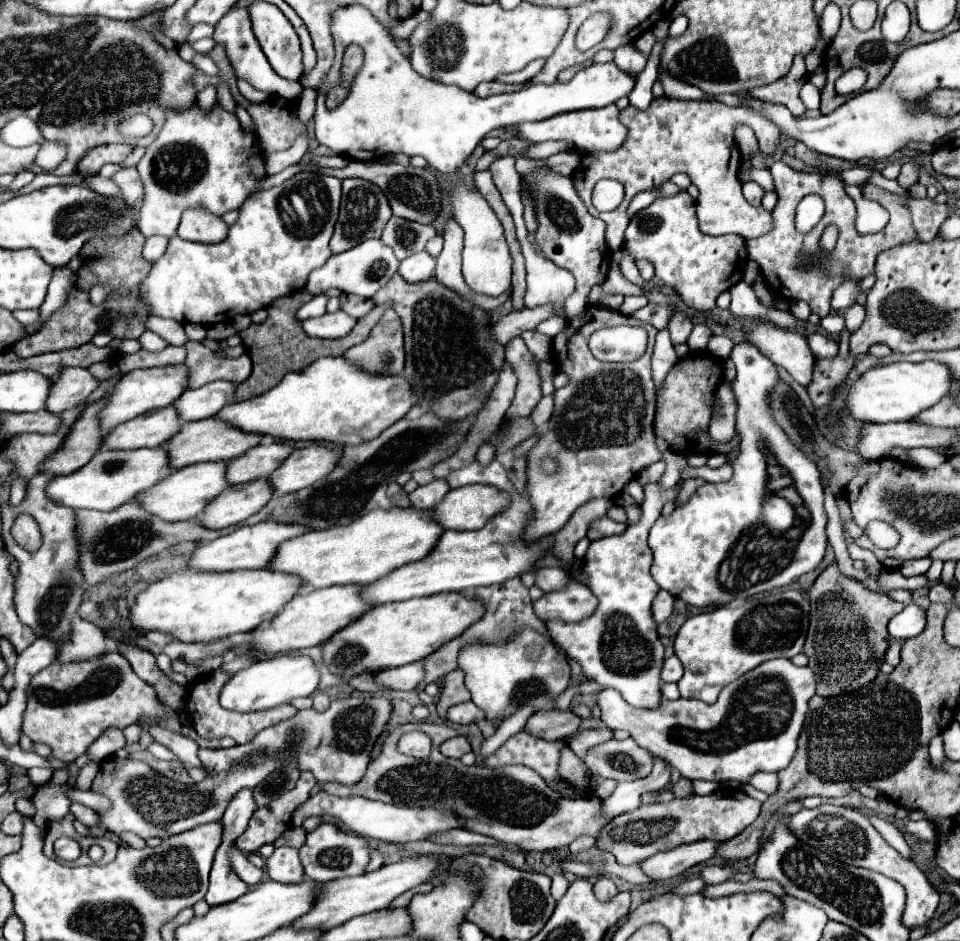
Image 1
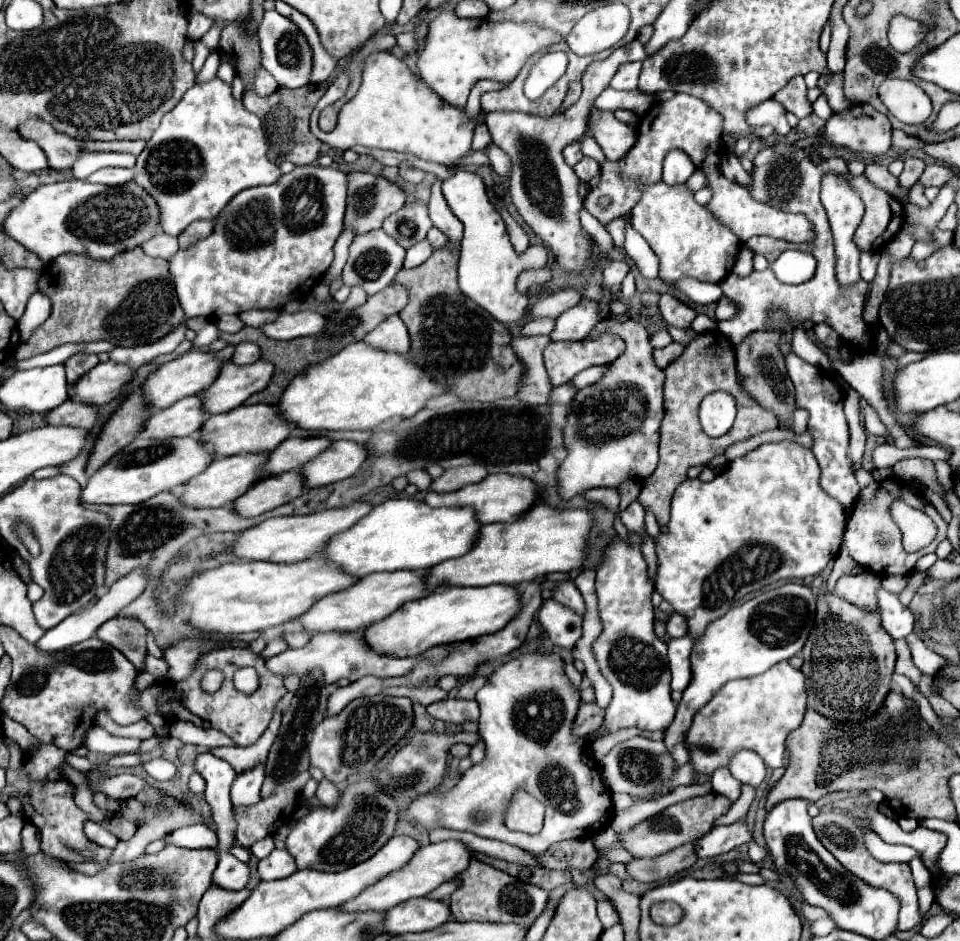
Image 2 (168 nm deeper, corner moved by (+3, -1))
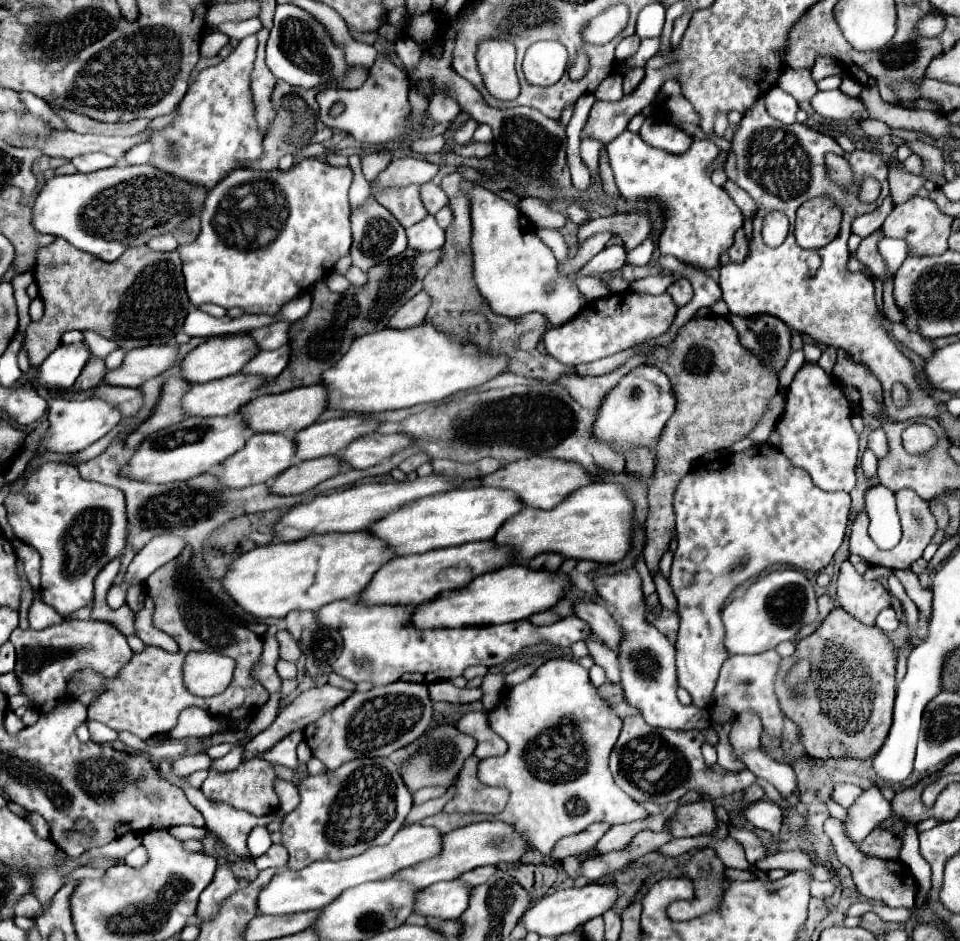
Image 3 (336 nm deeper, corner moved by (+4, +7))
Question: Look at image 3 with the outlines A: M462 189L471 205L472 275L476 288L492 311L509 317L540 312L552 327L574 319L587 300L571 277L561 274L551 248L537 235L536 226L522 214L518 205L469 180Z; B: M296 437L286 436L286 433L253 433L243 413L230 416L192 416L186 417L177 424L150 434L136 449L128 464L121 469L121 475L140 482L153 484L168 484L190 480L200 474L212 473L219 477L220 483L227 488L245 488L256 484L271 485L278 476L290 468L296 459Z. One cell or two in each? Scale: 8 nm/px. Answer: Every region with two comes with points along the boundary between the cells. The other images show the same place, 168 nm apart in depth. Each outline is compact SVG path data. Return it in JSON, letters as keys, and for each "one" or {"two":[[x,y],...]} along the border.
{"A":"one","B":{"two":[[253,433],[240,449],[224,459],[212,471]]}}

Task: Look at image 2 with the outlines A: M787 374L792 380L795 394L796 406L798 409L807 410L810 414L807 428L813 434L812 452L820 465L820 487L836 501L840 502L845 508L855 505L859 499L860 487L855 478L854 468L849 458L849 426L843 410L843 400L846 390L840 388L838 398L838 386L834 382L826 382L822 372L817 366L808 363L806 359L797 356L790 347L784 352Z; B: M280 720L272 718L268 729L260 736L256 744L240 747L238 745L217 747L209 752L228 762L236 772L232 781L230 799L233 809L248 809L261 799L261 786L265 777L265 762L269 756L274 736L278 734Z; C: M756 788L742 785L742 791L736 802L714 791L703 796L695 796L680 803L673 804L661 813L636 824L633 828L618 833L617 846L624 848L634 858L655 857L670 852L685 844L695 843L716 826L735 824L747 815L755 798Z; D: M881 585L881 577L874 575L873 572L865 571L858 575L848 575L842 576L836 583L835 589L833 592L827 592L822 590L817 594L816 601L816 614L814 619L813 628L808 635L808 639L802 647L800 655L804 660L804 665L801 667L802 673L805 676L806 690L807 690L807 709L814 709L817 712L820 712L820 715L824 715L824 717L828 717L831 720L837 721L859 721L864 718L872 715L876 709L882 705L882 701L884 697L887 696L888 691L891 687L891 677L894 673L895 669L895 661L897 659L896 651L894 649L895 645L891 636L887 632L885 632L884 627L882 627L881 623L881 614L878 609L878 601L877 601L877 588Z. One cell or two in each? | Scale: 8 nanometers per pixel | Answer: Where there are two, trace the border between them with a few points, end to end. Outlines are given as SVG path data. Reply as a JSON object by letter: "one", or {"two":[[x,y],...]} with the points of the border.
{"A":"one","B":{"two":[[263,766],[258,764],[237,775]]},"C":{"two":[[733,802],[727,811],[713,824],[714,826]]},"D":{"two":[[833,590],[837,595],[857,606],[877,609]]}}

